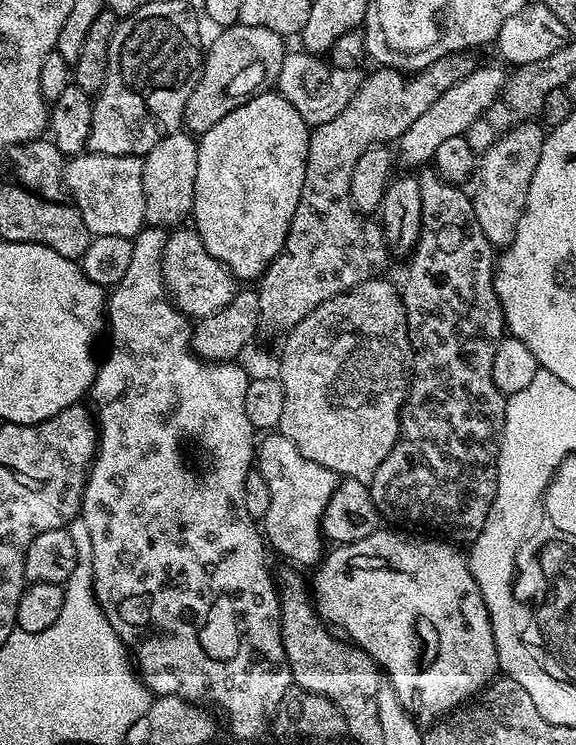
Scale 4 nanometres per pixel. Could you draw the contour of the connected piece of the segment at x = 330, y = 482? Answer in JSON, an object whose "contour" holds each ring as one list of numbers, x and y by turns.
{"contour":[[268,434,258,444,258,470,270,486,270,510,262,521,262,532,267,543,276,552,281,552,296,564,315,565,325,555,326,541,320,531,326,502,334,494,338,477,326,466,310,462,285,436]]}

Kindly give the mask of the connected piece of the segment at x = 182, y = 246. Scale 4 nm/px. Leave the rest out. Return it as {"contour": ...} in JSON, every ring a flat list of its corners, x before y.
{"contour":[[192,226,177,227,169,235,164,247,162,270,164,284,168,287,176,307,189,318,209,316,222,310,222,306,230,303,238,291,238,281,232,271,222,262,218,262,218,258,214,258,210,250,206,250,202,238]]}

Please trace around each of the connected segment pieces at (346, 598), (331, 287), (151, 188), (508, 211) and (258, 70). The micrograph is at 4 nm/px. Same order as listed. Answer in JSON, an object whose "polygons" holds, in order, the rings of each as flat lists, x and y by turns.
{"polygons":[[[377,530,366,538,362,538,353,544,342,544,333,547,315,565,316,577,310,583,311,591,314,593,314,603,316,611,320,613,321,620,333,629,344,628,343,635,357,648,361,648,375,664,380,665,387,683,398,694,398,702,402,702,404,709,410,713,421,725,428,726,433,722,445,717,453,708,460,707,461,704,472,699,481,688,485,687,497,675,500,667,500,659,496,653,496,643,494,642,494,630,488,607,484,601,484,595,480,592,478,582,470,570,467,559,462,558,455,543,447,542,443,544,440,540,423,540,420,536,405,536,402,530,392,530,396,532,384,532]],[[457,51,453,56,435,58,429,68,421,67,415,74,377,67,373,76,365,75,361,79,358,94,350,98,338,118,330,118,330,122,311,129,306,178,284,251,270,262,258,281,260,322,265,329,287,334,322,302,383,273,380,271,388,264,389,252,383,227,357,212,350,198,354,162,358,162,358,157,370,146,399,141,403,132,410,130,416,119,426,114,450,86,478,67,478,60,470,55,467,51]],[[181,130,162,138,162,142,158,142,158,146,154,146,154,150,143,157,142,182,146,194,146,221,149,225,176,226,189,219,194,202,194,178,198,174,196,146,197,141,187,131]],[[529,122,527,124,519,124,516,128,511,128,502,138,498,138,498,142,494,142,494,146,490,146,478,160,478,176,480,172,480,185,477,186,476,192,474,191,474,199,472,205,474,206,474,214,478,218,478,226,482,226,482,234,486,234,486,238,497,249,503,250,516,239,516,231,518,230,518,224,524,214,524,207,528,201,528,195,530,194,531,183,534,182,534,170,538,170,538,162,542,158,542,150,544,149,544,137,546,135,545,129,541,127,539,123]],[[239,23,215,34,212,45,207,45,204,68,194,86,194,94,190,94,186,102,183,127,192,134,203,134,210,130,210,126,218,126,226,114,245,104,252,96,269,91,282,70,286,40,274,34,274,30]]]}

